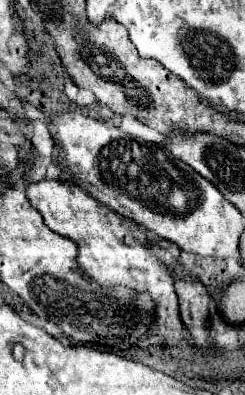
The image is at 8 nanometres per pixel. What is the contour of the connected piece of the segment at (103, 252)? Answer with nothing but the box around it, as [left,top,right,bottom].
[26,180,192,360]

